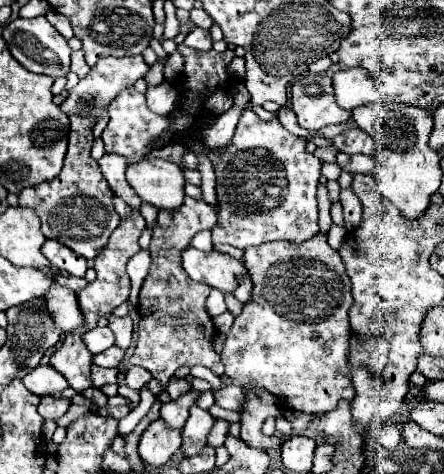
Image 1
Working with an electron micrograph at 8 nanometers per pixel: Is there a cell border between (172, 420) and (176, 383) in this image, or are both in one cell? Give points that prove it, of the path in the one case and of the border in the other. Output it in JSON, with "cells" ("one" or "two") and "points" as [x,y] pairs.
{"cells":"two","points":[[172,401],[177,400],[177,398],[180,398],[181,396],[184,396],[187,392],[193,390]]}

